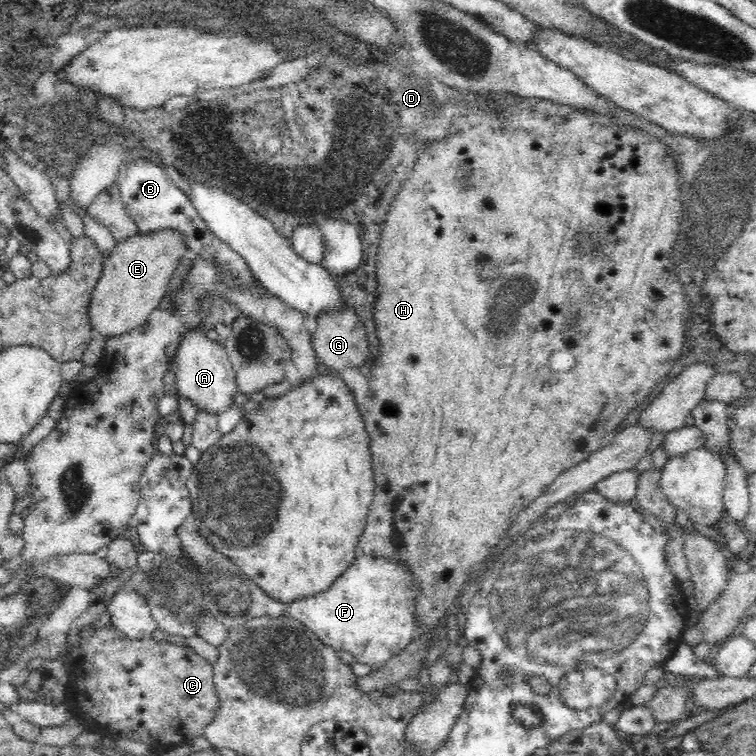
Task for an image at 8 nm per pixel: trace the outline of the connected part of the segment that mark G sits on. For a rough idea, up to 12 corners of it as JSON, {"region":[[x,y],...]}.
{"region":[[351,307],[311,323],[317,359],[333,373],[366,361],[368,337]]}

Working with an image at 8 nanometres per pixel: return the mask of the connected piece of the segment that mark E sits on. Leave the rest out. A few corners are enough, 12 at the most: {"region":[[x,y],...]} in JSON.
{"region":[[174,228],[140,231],[107,255],[91,326],[146,322],[189,255]]}

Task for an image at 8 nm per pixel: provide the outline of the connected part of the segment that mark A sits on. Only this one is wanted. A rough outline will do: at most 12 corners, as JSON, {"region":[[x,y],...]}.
{"region":[[190,330],[171,362],[180,397],[217,415],[238,392],[220,342]]}

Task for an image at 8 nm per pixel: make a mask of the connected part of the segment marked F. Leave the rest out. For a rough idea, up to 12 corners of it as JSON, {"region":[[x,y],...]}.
{"region":[[359,554],[286,604],[336,652],[377,669],[414,637],[405,566]]}

